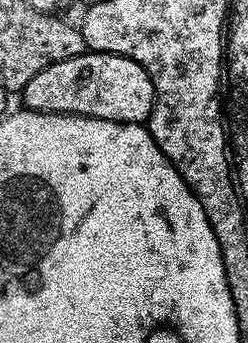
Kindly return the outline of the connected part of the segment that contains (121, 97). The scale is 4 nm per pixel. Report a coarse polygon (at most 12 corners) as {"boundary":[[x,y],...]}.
{"boundary":[[134,59],[50,63],[23,108],[138,125],[156,92]]}

